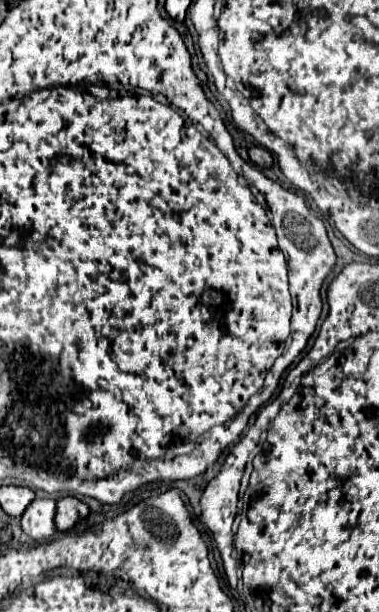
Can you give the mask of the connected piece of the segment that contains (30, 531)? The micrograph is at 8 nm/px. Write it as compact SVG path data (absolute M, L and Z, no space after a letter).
M33 499L33 505L21 515L21 529L37 543L47 541L55 531L55 501L53 499Z

